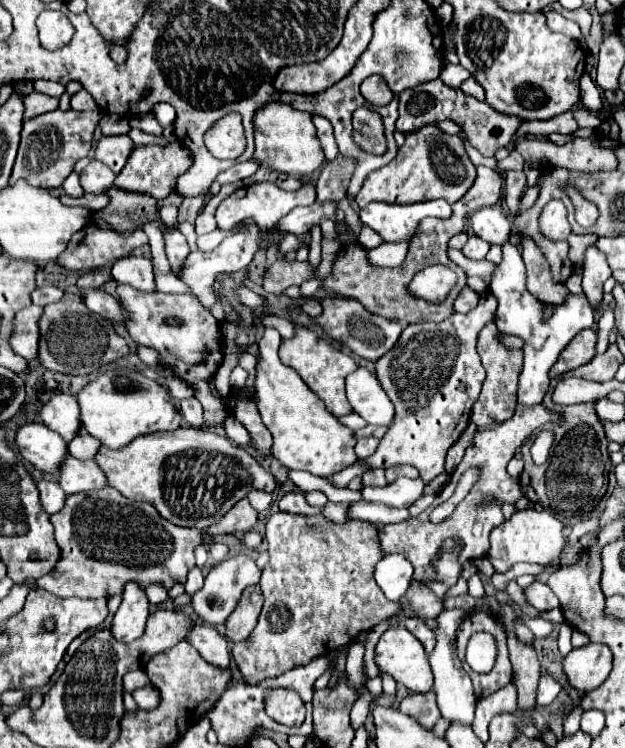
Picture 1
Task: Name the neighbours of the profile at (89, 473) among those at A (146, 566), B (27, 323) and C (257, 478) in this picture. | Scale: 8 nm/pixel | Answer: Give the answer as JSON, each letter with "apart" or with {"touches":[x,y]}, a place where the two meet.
{"A":{"touches":[87,491]},"B":"apart","C":{"touches":[102,470]}}

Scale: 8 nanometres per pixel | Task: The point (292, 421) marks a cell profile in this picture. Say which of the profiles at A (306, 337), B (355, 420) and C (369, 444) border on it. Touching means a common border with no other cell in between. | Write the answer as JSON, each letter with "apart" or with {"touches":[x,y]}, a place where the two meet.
{"A":{"touches":[304,382]},"B":{"touches":[345,425]},"C":{"touches":[354,449]}}

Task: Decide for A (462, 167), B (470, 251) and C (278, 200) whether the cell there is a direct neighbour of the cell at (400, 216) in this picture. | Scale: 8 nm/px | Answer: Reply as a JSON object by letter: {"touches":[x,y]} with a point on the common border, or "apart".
{"A":{"touches":[409,203]},"B":"apart","C":"apart"}

